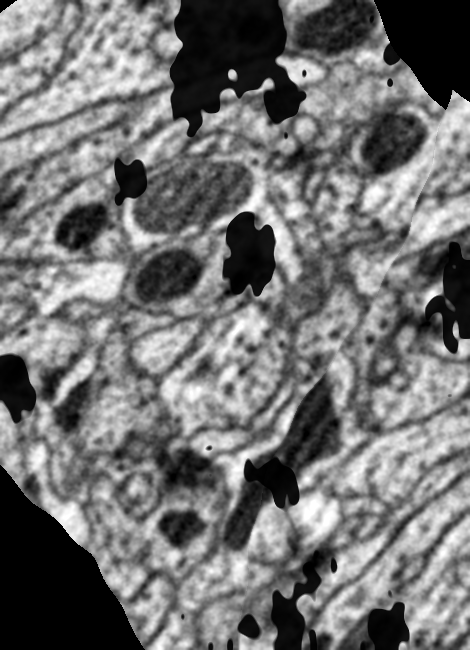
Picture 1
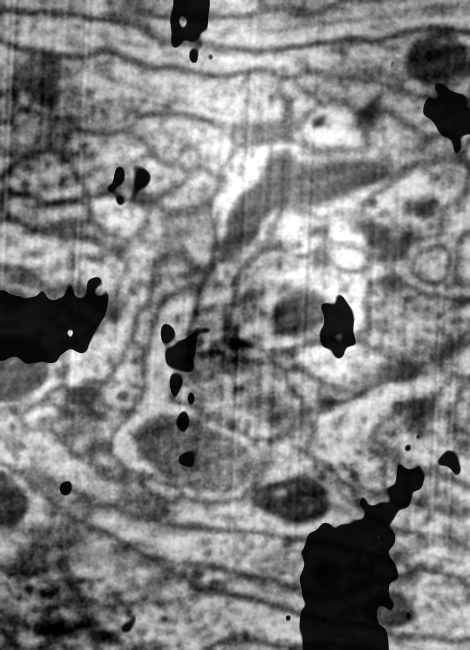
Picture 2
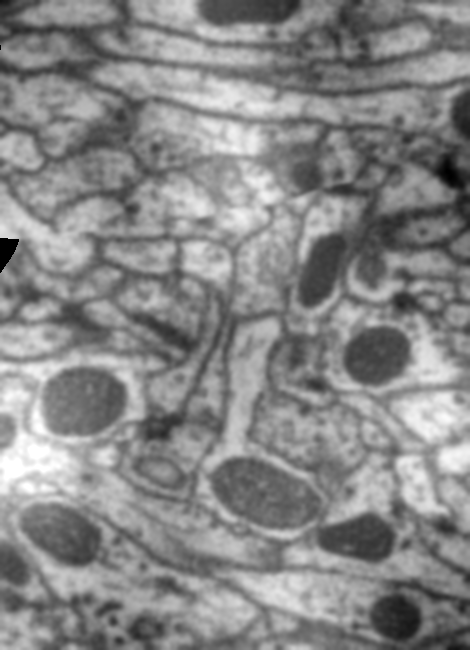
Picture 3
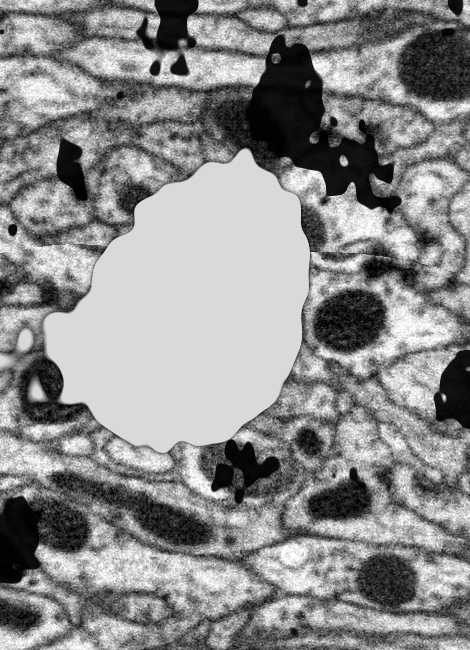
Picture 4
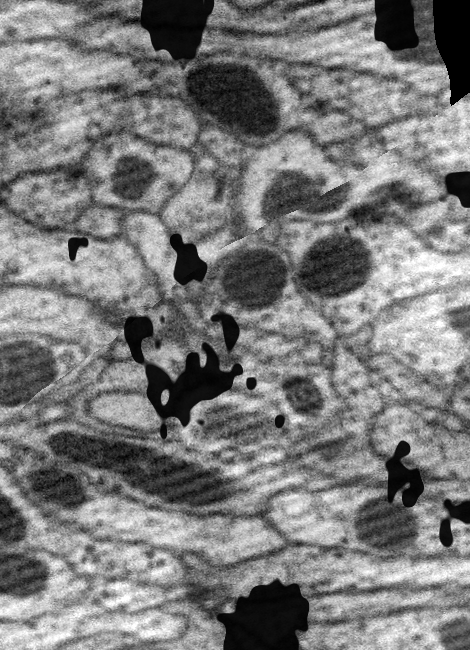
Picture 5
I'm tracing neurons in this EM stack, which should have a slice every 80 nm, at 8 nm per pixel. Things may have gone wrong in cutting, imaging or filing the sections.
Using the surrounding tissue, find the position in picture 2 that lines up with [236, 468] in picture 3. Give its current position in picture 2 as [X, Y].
[163, 429]

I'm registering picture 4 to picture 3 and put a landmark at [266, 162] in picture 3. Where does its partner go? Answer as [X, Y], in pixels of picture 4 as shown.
[218, 130]

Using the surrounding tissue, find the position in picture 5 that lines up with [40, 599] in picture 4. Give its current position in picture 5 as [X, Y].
[39, 563]

